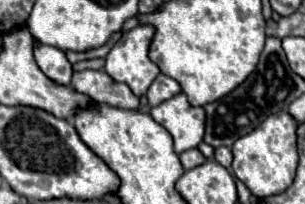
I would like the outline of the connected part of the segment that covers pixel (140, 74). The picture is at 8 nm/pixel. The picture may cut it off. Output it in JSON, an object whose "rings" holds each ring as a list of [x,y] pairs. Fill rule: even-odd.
{"rings":[[[138,25],[132,31],[126,31],[106,55],[106,73],[114,81],[126,83],[138,97],[146,95],[160,73],[158,65],[148,57],[154,33],[156,29],[152,25]]]}

